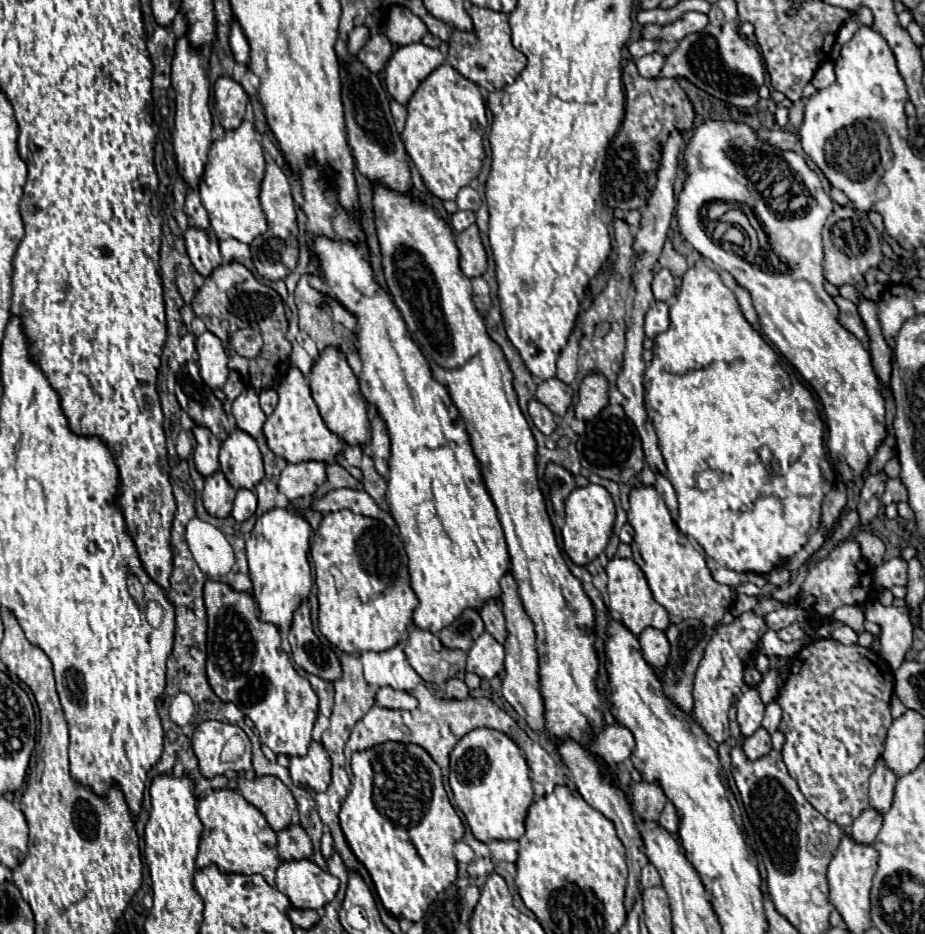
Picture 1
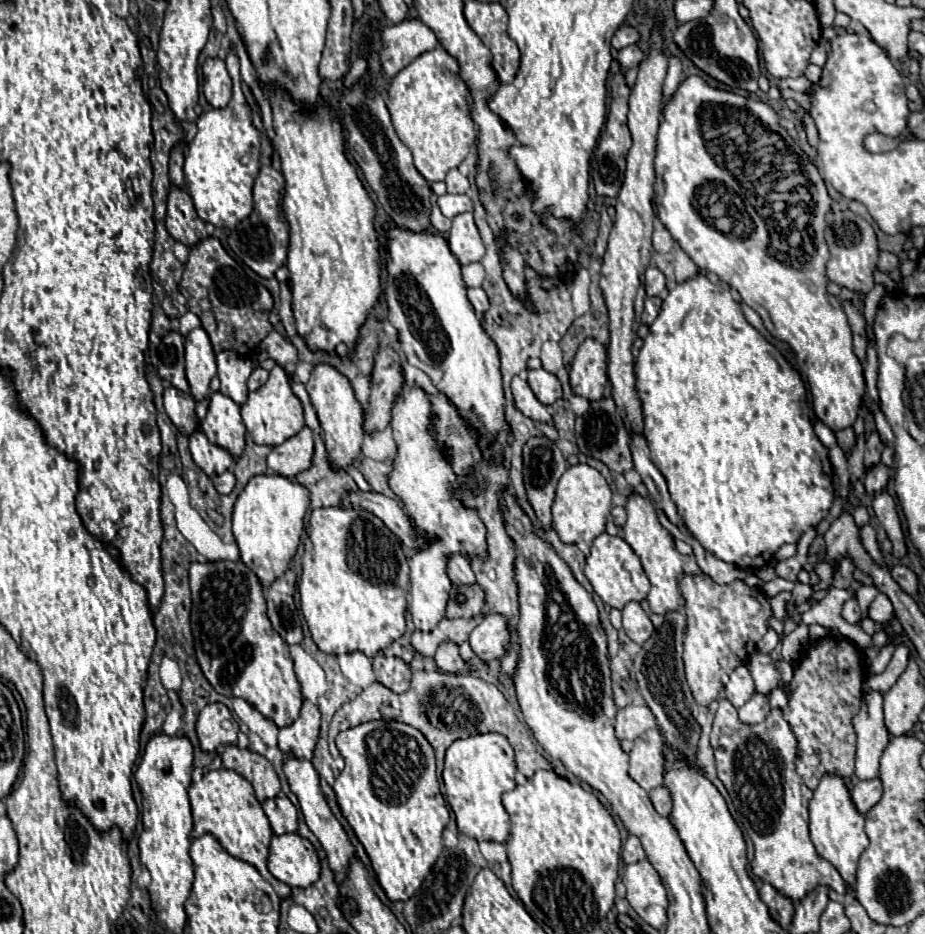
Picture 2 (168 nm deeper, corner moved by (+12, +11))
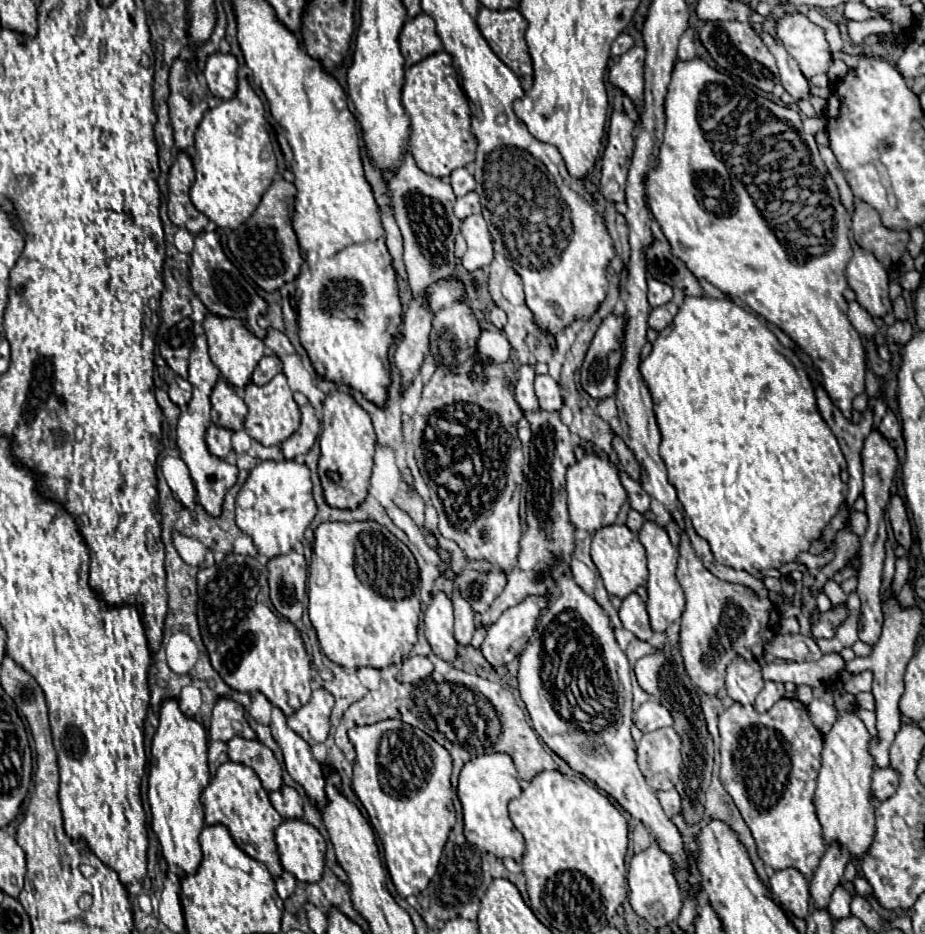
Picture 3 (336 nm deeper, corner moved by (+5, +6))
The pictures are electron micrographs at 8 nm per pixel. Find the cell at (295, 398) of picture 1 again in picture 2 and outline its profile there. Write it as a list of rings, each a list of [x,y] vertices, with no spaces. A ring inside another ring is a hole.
[[[276,365],[270,371],[268,381],[258,391],[248,395],[248,401],[242,405],[242,419],[244,419],[248,435],[254,439],[254,443],[270,445],[270,447],[282,445],[282,441],[294,437],[294,433],[298,433],[298,429],[304,427],[302,401],[294,395],[294,391],[290,387],[290,379],[280,365]]]

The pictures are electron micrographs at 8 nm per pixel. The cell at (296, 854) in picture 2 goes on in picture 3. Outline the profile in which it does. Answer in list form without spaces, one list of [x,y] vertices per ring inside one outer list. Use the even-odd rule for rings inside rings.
[[[283,820],[275,830],[281,864],[301,882],[319,882],[325,866],[325,840],[305,820]]]

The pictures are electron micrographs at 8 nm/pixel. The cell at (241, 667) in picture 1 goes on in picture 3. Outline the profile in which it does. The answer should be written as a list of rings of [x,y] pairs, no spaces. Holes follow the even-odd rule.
[[[227,554],[223,562],[213,568],[201,568],[197,574],[199,580],[199,602],[197,616],[201,638],[209,650],[211,664],[219,672],[219,676],[239,692],[263,692],[267,700],[279,706],[287,716],[295,712],[295,698],[303,706],[311,698],[311,658],[305,652],[303,638],[299,630],[287,618],[275,614],[273,604],[269,602],[269,586],[267,586],[267,568],[253,556],[243,554]]]

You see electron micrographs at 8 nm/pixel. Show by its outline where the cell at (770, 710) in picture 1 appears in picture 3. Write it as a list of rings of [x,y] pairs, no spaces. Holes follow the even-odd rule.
[[[831,652],[825,654],[817,662],[785,662],[785,664],[765,664],[763,678],[773,682],[793,682],[793,684],[807,684],[811,688],[823,686],[835,672],[845,668],[845,660],[841,654]]]

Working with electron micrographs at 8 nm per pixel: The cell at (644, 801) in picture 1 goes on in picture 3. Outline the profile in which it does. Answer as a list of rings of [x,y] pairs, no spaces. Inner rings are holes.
[[[673,728],[643,734],[637,744],[637,762],[653,790],[671,790],[681,774],[681,736]]]

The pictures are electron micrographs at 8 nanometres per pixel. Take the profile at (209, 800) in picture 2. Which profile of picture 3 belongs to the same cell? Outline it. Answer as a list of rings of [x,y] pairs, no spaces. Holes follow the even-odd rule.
[[[231,760],[221,764],[213,782],[203,790],[201,802],[205,806],[207,824],[225,824],[235,844],[245,854],[263,862],[273,878],[279,878],[283,874],[283,866],[279,862],[279,852],[275,844],[275,828],[283,822],[283,818],[271,806],[267,790],[261,786],[259,776],[249,766]]]

